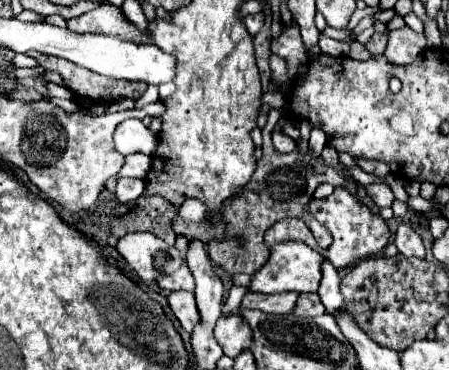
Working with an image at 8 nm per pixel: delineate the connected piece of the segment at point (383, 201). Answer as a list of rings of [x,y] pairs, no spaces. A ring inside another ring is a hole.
[[[371,183],[365,189],[367,189],[367,195],[373,199],[373,203],[377,207],[391,207],[395,197],[393,197],[391,189],[385,183]]]

